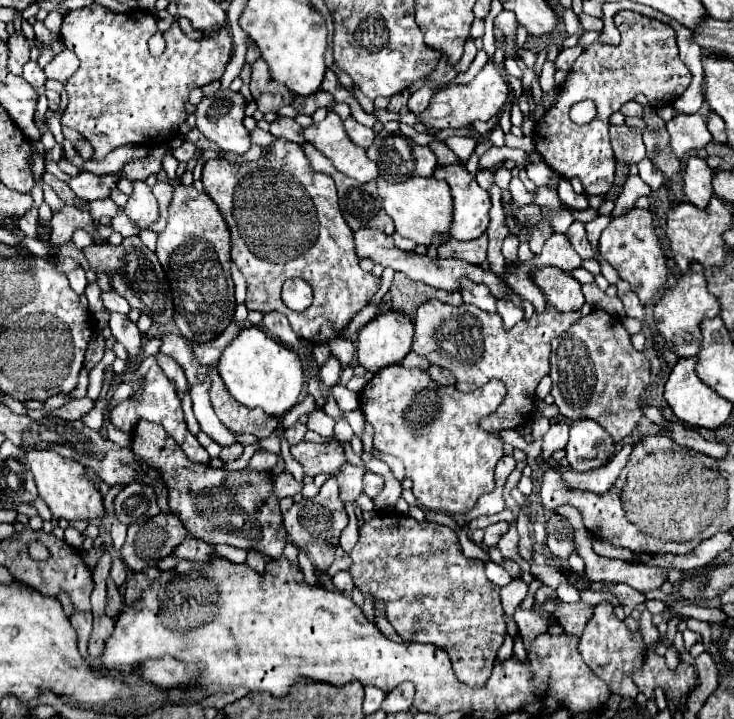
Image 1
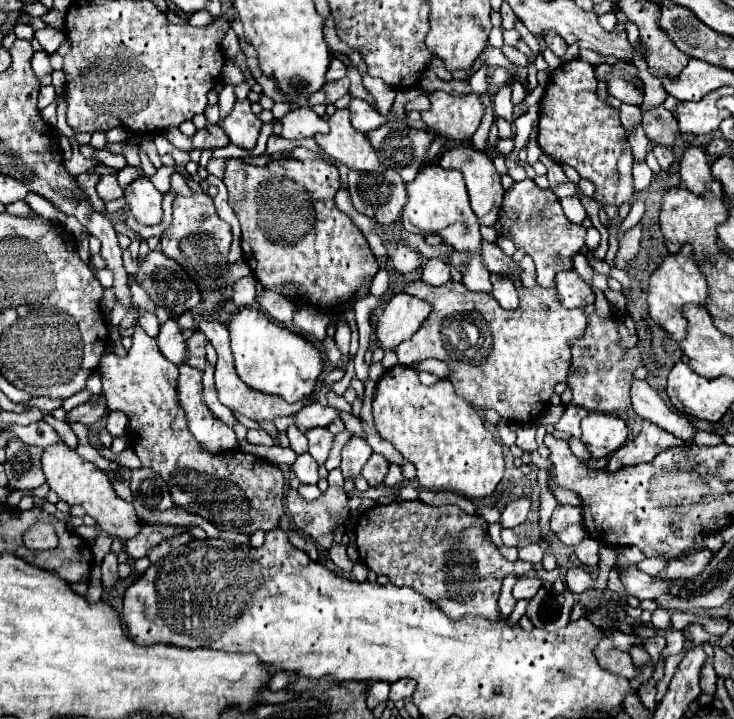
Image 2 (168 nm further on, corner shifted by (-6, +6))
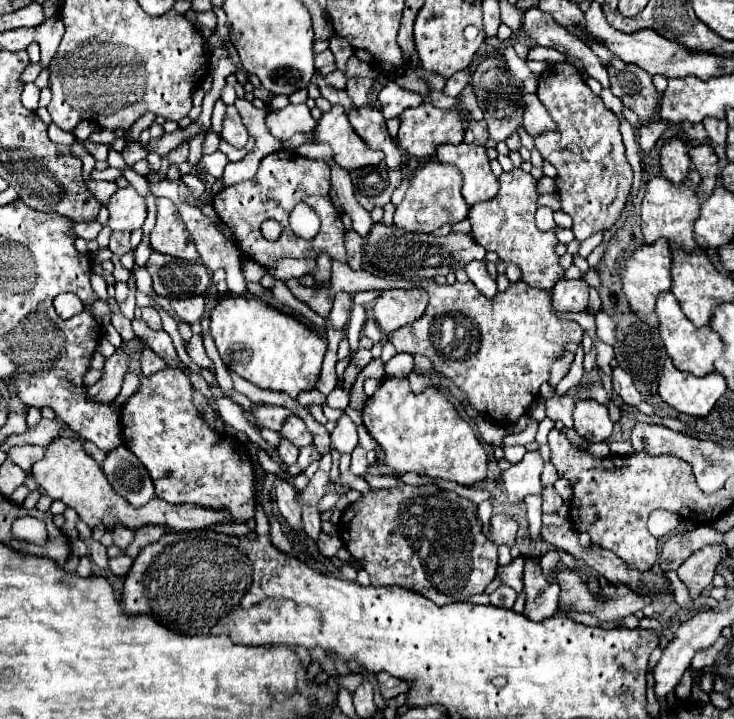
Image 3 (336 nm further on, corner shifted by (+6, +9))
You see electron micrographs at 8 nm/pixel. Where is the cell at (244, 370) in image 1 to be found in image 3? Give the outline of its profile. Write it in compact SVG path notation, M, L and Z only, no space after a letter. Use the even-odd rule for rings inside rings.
M222 298L210 312L210 334L226 366L264 390L286 392L296 398L300 390L312 390L320 376L326 340L288 314L278 312L258 298Z

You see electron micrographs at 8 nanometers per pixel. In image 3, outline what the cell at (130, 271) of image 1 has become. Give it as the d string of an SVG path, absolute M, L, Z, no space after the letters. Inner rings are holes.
M152 252L146 262L146 270L154 280L154 292L170 300L204 294L210 286L208 270L202 264L192 264L166 254Z

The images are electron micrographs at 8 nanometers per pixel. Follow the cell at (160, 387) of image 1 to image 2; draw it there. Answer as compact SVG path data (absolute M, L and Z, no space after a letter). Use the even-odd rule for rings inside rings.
M180 365L178 403L188 417L188 427L198 443L210 453L224 453L236 447L236 433L218 421L202 399L202 371Z

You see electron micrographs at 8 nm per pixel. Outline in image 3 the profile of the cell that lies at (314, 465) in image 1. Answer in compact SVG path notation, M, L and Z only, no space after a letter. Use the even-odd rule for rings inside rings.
M288 416L288 420L284 422L284 428L280 430L282 436L288 436L288 440L292 444L296 444L296 448L306 448L312 444L312 434L308 432L306 424L302 418L298 416Z

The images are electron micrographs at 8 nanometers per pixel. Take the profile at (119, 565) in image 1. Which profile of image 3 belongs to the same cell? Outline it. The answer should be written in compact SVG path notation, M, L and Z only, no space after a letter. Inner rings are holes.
M126 554L110 560L110 570L112 570L112 574L116 574L116 576L126 576L128 570L130 570L130 566L132 566L132 558L126 556Z

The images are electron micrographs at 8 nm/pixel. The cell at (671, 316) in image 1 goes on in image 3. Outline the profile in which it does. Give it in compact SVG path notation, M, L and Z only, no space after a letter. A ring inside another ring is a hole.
M660 238L654 244L646 244L642 248L638 248L632 258L628 260L624 272L622 272L622 290L628 298L628 304L632 308L632 312L644 320L646 324L658 328L658 316L656 316L656 298L660 292L666 292L672 288L672 274L670 274L670 266L672 266L672 258L670 258L670 248L668 248L668 240Z

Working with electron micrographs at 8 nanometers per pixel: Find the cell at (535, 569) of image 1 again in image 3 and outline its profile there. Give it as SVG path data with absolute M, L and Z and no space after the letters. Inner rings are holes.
M398 484L390 490L372 490L344 510L338 522L338 536L346 544L352 558L370 574L372 586L396 584L410 588L434 604L464 602L474 594L482 594L498 570L496 546L482 534L476 504L436 486Z

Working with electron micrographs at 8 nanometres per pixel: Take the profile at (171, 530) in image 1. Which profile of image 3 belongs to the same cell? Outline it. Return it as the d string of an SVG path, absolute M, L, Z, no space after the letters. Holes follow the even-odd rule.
M116 528L114 530L114 544L118 548L122 548L122 550L132 542L132 538L134 538L134 532L132 530L126 530L126 528Z

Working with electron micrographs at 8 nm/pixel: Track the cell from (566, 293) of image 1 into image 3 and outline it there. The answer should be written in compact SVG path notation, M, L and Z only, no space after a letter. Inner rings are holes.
M560 278L552 292L554 310L558 312L582 312L588 306L588 284L580 280L566 280Z

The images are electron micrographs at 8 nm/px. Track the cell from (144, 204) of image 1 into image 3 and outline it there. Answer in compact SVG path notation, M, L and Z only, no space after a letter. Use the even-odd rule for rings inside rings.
M134 186L118 188L108 202L110 218L108 226L112 230L136 230L146 220L146 202L144 196L136 192Z

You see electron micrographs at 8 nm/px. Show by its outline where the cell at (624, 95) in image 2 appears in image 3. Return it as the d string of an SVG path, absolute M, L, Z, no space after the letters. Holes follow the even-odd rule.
M530 8L524 14L522 28L528 38L532 38L538 46L554 48L562 54L574 54L582 60L588 76L598 80L604 88L610 88L610 78L604 68L604 64L598 60L598 56L584 44L582 40L576 40L572 34L566 32L564 26L560 26L548 12L542 12L538 8Z

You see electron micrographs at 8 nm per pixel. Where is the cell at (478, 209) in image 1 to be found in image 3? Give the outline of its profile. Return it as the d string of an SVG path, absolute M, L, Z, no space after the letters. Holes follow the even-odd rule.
M440 144L436 150L436 160L456 166L462 172L464 186L462 196L468 206L484 200L492 200L498 192L498 180L490 170L486 148L478 144Z

